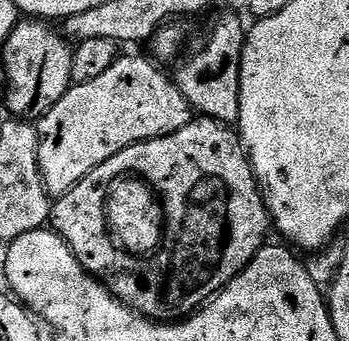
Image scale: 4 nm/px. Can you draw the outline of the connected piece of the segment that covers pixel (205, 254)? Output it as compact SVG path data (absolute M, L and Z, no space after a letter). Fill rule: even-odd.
M194 118L189 121L187 126L183 126L183 130L179 130L175 134L167 134L166 136L155 138L154 140L144 140L138 144L127 146L127 150L115 154L115 158L111 158L111 160L113 164L103 162L98 166L101 172L91 170L91 174L87 174L87 178L83 178L83 182L79 182L67 195L60 197L60 199L52 205L51 224L55 231L68 242L69 249L73 251L77 261L79 261L96 280L101 281L117 299L122 300L125 307L134 308L136 312L140 312L142 316L146 316L149 320L158 322L176 322L183 320L185 317L191 316L194 312L204 308L222 288L226 288L228 284L253 261L259 249L266 247L267 240L265 240L265 235L271 232L269 211L265 208L265 199L262 198L261 188L257 185L257 179L253 173L253 163L249 160L249 153L246 152L240 135L238 135L232 127L220 124L218 120ZM113 172L129 172L133 178L144 180L145 183L153 189L157 199L161 201L161 214L163 217L161 247L148 258L134 256L133 253L126 252L125 249L118 248L113 243L113 239L109 233L109 227L107 226L107 210L105 209L105 199L109 193L109 187L116 182L113 178Z

